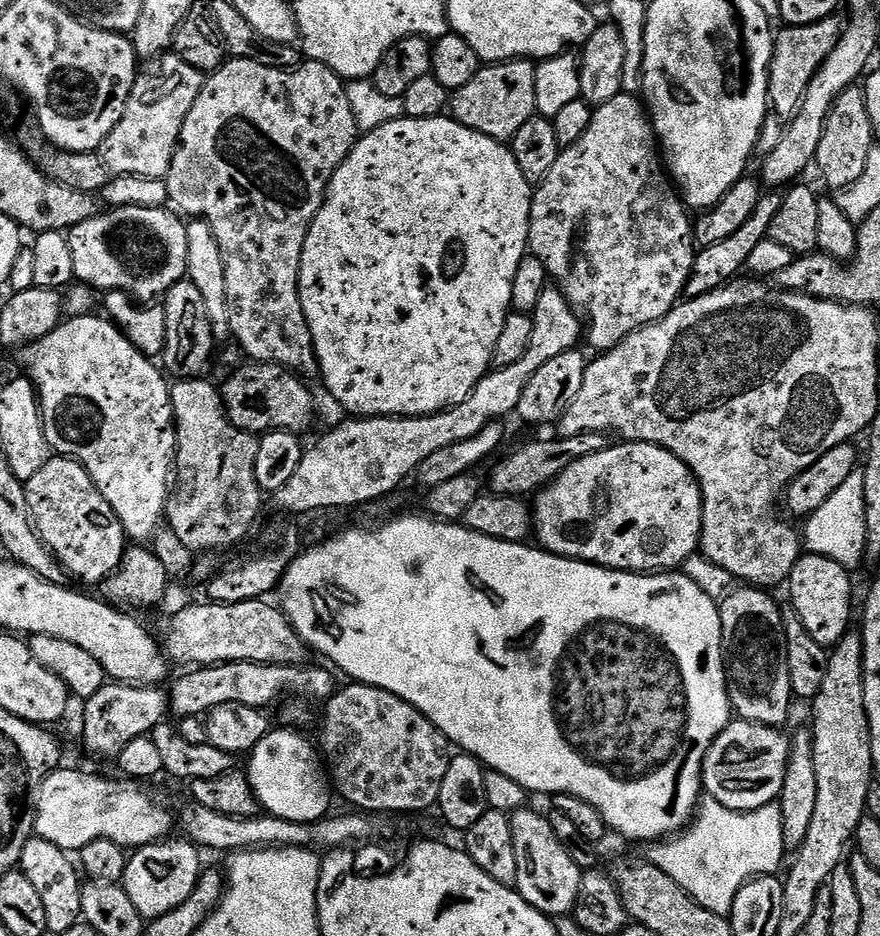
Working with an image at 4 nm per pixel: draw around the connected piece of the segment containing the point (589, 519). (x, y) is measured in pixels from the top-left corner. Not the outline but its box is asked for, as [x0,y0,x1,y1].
[534,442,702,574]

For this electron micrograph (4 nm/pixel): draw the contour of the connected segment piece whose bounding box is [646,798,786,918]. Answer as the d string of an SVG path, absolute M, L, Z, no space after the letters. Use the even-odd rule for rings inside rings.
M704 798L689 827L663 842L653 843L649 848L652 849L646 852L646 858L650 863L658 866L658 870L670 874L670 878L674 878L674 882L678 882L678 886L682 886L682 890L686 890L686 894L690 894L706 910L728 918L732 915L734 898L742 885L755 876L771 876L781 871L780 863L786 853L782 838L782 810L779 803L774 803L753 812L735 812L714 799Z

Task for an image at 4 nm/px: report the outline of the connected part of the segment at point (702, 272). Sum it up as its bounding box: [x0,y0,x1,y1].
[684,190,781,300]

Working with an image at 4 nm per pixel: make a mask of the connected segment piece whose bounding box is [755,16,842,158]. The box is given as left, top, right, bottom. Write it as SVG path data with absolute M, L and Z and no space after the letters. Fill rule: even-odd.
M836 16L826 18L822 22L814 22L810 26L788 26L784 33L775 37L772 45L772 65L768 71L768 103L770 115L764 119L764 128L756 143L755 155L763 158L778 146L784 137L784 130L789 120L800 110L800 103L806 94L806 86L814 78L814 74L826 62L826 58L834 50L840 38L842 24Z

